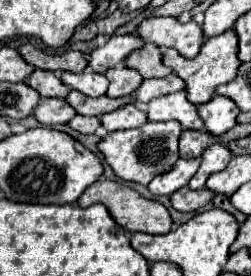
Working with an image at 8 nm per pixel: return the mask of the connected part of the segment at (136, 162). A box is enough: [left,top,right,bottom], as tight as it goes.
[96,122,182,186]

